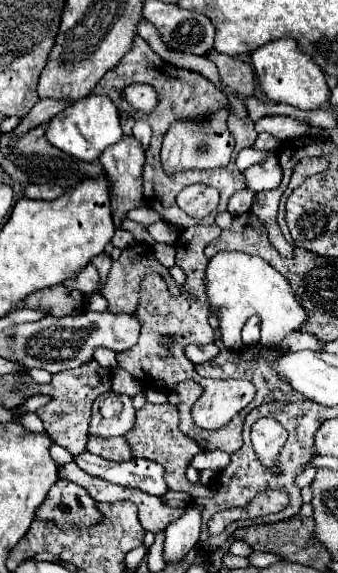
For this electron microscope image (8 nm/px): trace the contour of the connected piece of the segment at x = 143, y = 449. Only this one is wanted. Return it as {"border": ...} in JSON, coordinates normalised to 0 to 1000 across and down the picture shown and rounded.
{"border":[[[432,703],[414,717],[402,717],[402,745],[391,745],[373,756],[373,766],[379,766],[379,773],[391,780],[391,791],[402,798],[426,798],[426,801],[462,805],[462,808],[479,808],[491,815],[485,836],[503,853],[562,860],[571,871],[586,867],[624,869],[633,866],[636,857],[618,848],[592,841],[580,845],[556,843],[550,832],[544,832],[544,822],[562,812],[568,798],[580,791],[604,787],[604,784],[574,766],[562,766],[556,759],[544,759],[527,749],[527,717],[521,717],[515,707],[503,707],[503,703],[485,703],[485,707],[444,707],[444,703]]]}

